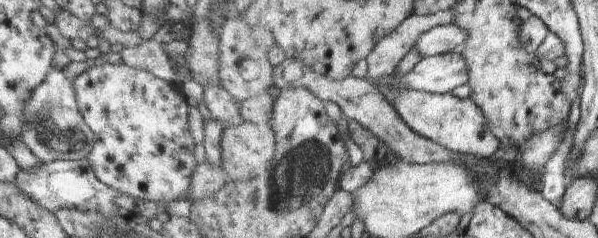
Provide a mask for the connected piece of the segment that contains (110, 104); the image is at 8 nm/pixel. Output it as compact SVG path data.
M108 62L100 66L93 66L82 72L79 76L74 77L73 83L79 113L85 120L86 125L89 126L94 133L93 149L91 149L91 152L86 157L93 168L94 179L99 179L99 181L102 181L105 185L139 200L153 200L155 203L166 203L181 199L189 200L188 196L190 195L191 176L194 174L198 163L193 154L193 149L196 143L191 135L188 124L189 105L187 104L186 96L182 93L181 89L175 85L167 83L165 80L155 77L151 72L133 69L122 62L118 64Z

